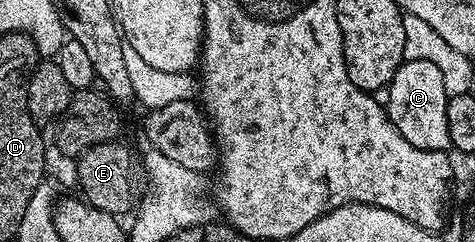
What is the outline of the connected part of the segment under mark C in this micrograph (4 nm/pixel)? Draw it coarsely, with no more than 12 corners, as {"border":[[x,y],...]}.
{"border":[[405,60],[386,115],[416,149],[451,150],[444,77]]}

